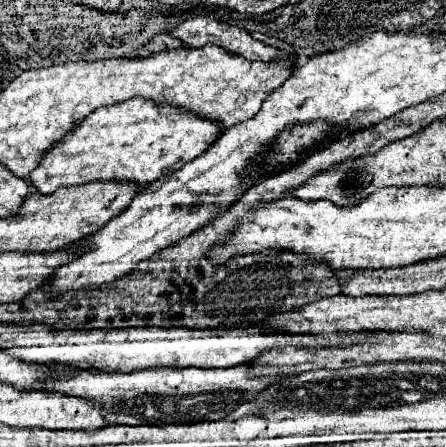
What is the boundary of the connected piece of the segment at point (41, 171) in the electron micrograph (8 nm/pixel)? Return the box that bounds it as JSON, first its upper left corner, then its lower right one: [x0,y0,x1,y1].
[30,99,220,195]

